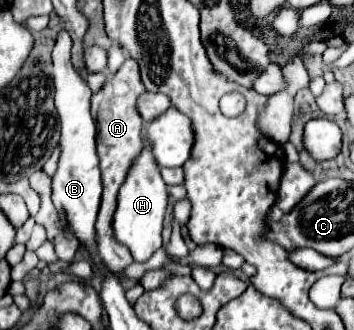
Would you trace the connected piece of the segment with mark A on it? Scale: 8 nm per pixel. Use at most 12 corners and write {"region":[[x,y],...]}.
{"region":[[137,62],[91,98],[103,180],[99,256],[119,274],[133,256],[113,240],[117,190],[141,150]]}

